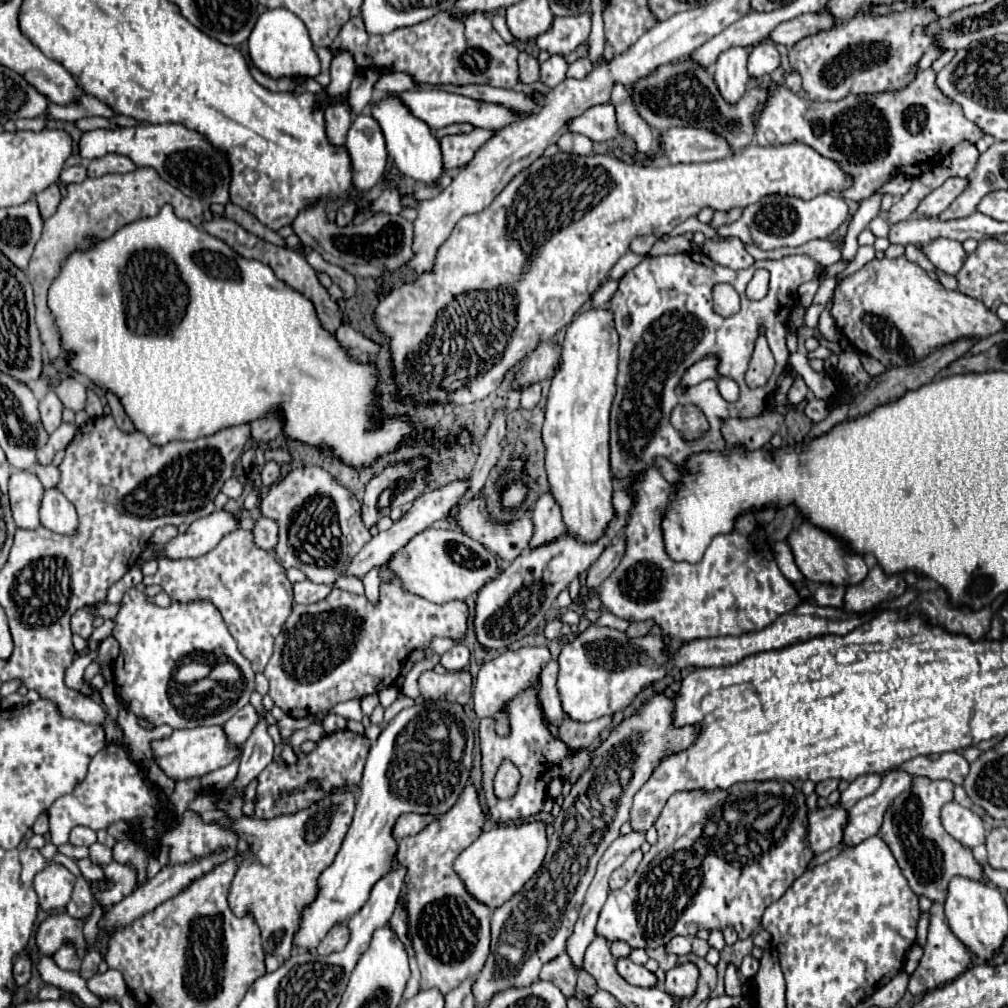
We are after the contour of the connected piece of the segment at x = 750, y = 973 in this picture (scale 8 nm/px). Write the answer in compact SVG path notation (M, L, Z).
M750 955L748 957L744 957L744 961L742 961L742 965L740 965L740 973L742 973L742 977L744 979L754 979L754 975L756 975L756 971L758 971L758 961L756 959L752 959Z

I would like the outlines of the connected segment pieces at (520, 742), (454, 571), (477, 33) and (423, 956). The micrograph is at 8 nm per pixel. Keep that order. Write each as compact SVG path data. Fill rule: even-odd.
M534 685L532 689L514 697L506 705L506 711L510 715L510 727L512 727L508 737L498 737L496 735L492 719L482 719L480 721L480 747L482 747L482 771L484 771L486 803L490 807L492 819L498 821L498 823L524 821L524 819L540 813L542 805L544 805L548 783L554 777L570 779L570 783L574 783L586 771L586 767L590 763L590 753L588 751L572 751L558 737L550 735L550 731L544 723L544 713L542 713L542 707L540 707L538 691L540 691L540 685ZM504 759L512 761L520 771L518 791L510 799L498 799L494 795L494 777L496 777L496 771L498 771L498 767Z
M434 527L414 535L400 551L396 551L396 555L392 555L392 559L388 559L388 567L408 593L432 603L468 599L498 575L496 557L484 545L460 531Z
M440 11L432 19L412 27L396 29L388 35L370 35L360 17L352 17L338 33L330 47L334 53L348 49L354 55L358 71L378 67L386 71L408 71L422 85L468 85L486 83L492 87L514 89L518 83L518 47L506 43L490 25L490 19L480 13L452 17L450 11Z
M468 783L452 811L446 811L418 835L404 837L400 841L398 863L406 867L402 899L406 901L408 911L408 935L422 973L420 989L436 987L446 995L462 981L476 977L490 955L492 909L484 907L484 903L476 903L452 869L454 857L478 839L484 821L486 815L478 801L478 791Z

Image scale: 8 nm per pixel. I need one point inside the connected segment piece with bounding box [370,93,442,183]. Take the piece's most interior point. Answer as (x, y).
(416, 154)

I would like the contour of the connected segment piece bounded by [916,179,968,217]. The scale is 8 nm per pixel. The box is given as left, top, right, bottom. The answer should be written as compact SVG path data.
M948 179L944 181L944 185L940 185L936 191L932 191L928 197L922 199L920 207L916 209L916 213L920 215L940 215L968 185L968 179Z

